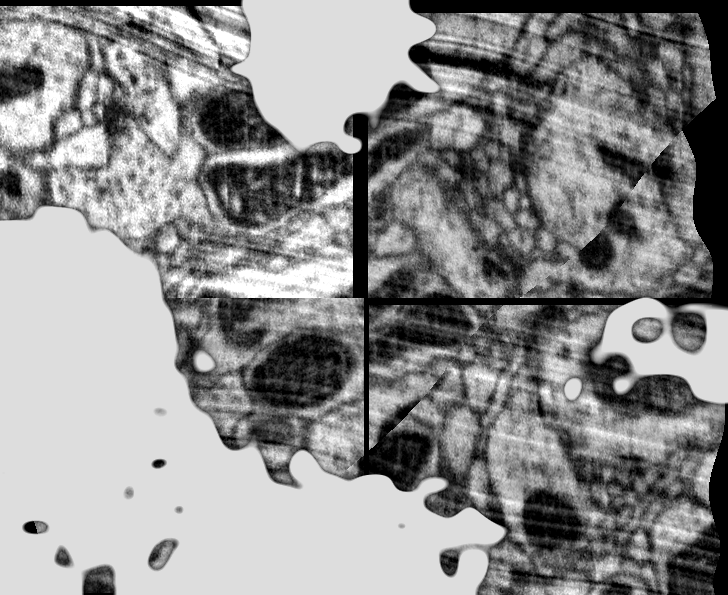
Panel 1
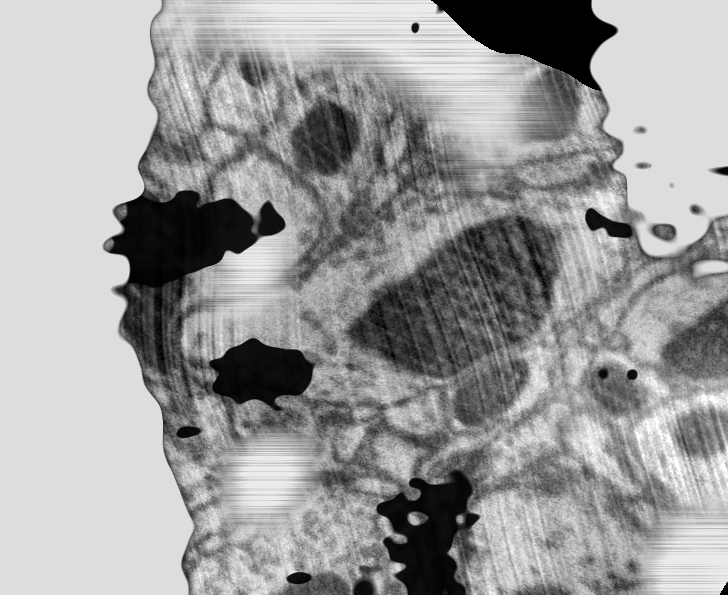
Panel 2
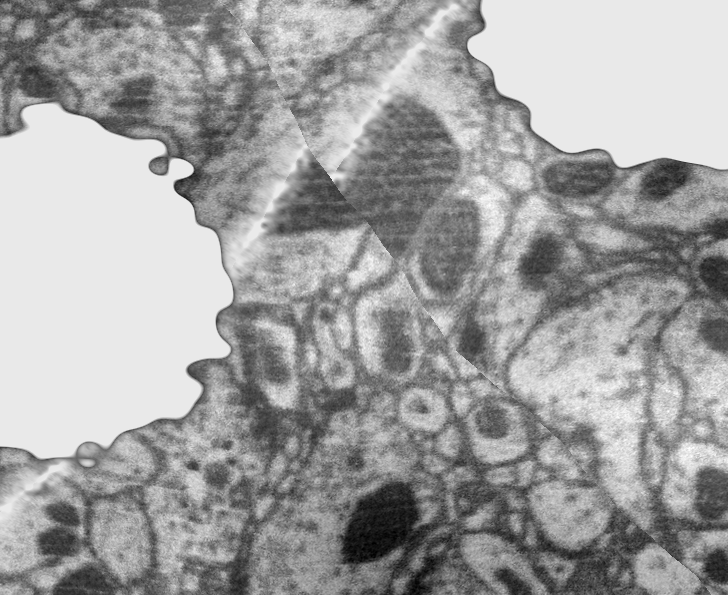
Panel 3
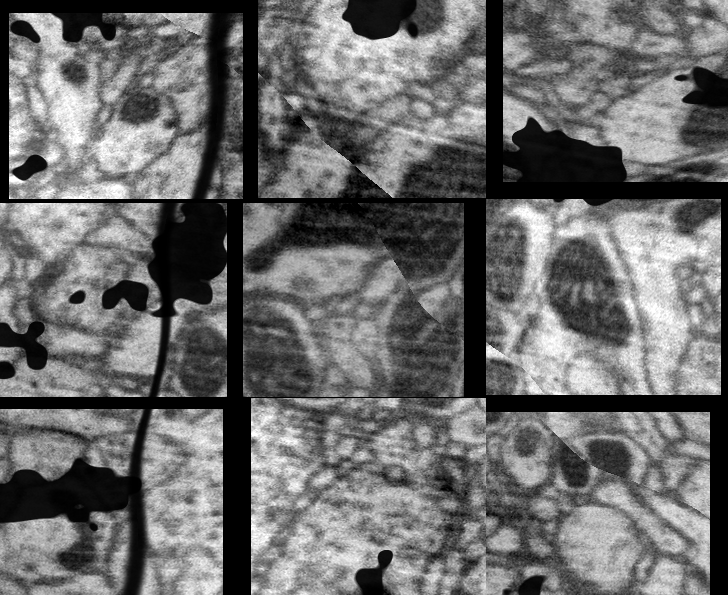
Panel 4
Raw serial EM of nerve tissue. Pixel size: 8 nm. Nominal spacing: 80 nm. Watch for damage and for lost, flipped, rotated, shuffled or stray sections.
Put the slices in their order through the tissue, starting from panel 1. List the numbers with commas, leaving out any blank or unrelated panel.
1, 4, 3, 2

